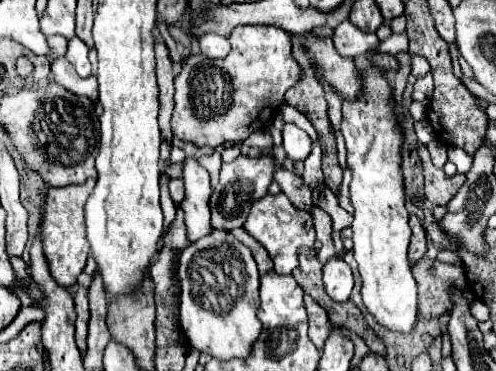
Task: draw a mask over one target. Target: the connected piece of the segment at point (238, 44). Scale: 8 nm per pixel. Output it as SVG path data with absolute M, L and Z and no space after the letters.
M238 26L230 34L232 50L224 60L208 60L204 54L190 54L182 62L180 74L174 78L174 116L172 116L172 130L174 136L192 142L196 146L222 146L226 142L240 142L246 140L252 132L262 130L270 118L260 118L264 110L278 110L284 94L288 88L300 80L300 64L292 58L292 36L284 28L276 26Z

